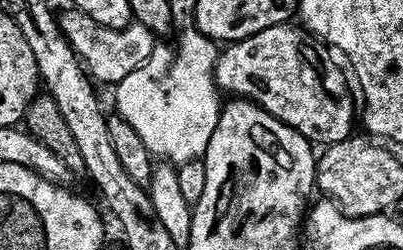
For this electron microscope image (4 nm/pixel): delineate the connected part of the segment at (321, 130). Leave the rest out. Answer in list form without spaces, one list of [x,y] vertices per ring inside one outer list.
[[[286,21],[279,25],[271,25],[259,33],[246,39],[239,39],[230,43],[225,52],[216,56],[213,64],[213,82],[222,92],[230,91],[230,96],[238,99],[248,99],[251,103],[258,103],[271,117],[291,125],[295,133],[299,133],[309,143],[314,145],[328,145],[338,143],[354,134],[353,127],[353,99],[345,92],[345,87],[337,78],[341,71],[332,67],[325,60],[320,51],[318,40],[310,35],[304,27]]]

